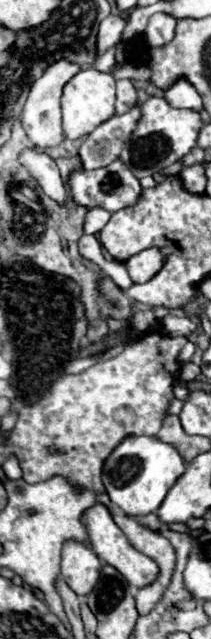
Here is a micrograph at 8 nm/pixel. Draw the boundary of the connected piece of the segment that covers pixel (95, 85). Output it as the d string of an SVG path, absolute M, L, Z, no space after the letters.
M84 69L76 77L72 77L62 95L62 125L64 125L64 135L68 139L82 139L90 135L100 123L108 121L116 109L116 81L110 73L100 73L96 69Z

